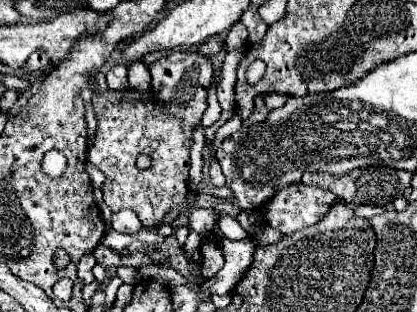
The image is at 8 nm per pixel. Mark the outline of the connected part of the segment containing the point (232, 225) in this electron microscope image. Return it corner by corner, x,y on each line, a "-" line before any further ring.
223,215
223,217
219,219
219,227
221,227
221,231
223,231
223,235
225,235
227,239
243,241
243,239
247,239
247,237
249,237
249,233
247,233
247,231
239,225
239,221
237,221
237,219
233,219
233,217

